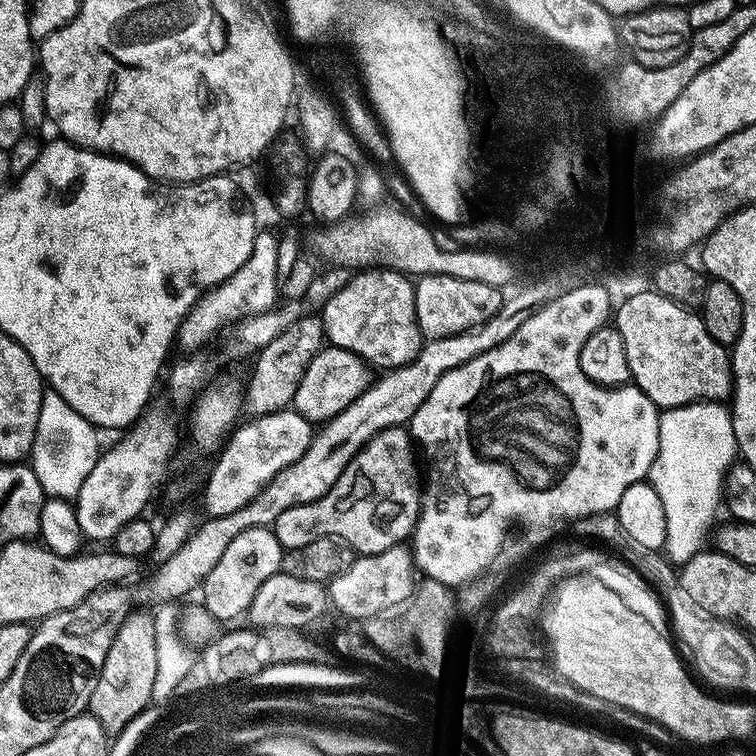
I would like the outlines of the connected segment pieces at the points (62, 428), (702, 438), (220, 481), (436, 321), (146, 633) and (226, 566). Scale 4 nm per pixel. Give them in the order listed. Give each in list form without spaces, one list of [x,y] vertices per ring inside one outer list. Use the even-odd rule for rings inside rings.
[[[46,390],[42,394],[42,410],[38,418],[38,430],[34,438],[30,466],[41,483],[45,497],[54,500],[75,501],[82,490],[82,482],[94,470],[100,460],[100,436],[95,424],[90,423],[78,410],[74,410],[62,398],[62,394]]]
[[[697,402],[684,404],[680,408],[670,408],[660,412],[660,433],[658,434],[658,454],[648,471],[647,479],[653,490],[662,498],[662,510],[666,510],[666,542],[664,548],[667,558],[673,565],[682,566],[694,554],[705,547],[704,538],[713,527],[716,507],[725,491],[725,477],[738,456],[731,411],[720,402]]]
[[[294,410],[268,413],[249,419],[246,423],[249,424],[240,424],[227,437],[228,445],[219,449],[220,457],[217,458],[208,481],[203,481],[204,508],[208,516],[234,514],[234,510],[246,506],[246,502],[253,500],[274,478],[274,474],[304,455],[312,437],[311,421],[302,418]]]
[[[421,276],[415,281],[416,321],[420,335],[425,341],[450,338],[480,328],[488,319],[494,318],[503,306],[501,289],[486,286],[482,282],[466,282],[466,278],[449,276]]]
[[[134,610],[124,619],[118,634],[112,639],[106,662],[96,676],[96,685],[88,703],[90,715],[104,727],[109,737],[115,738],[147,704],[153,703],[155,671],[158,668],[156,658],[156,624],[148,612]]]
[[[271,527],[251,528],[238,534],[238,538],[234,538],[234,542],[226,546],[222,558],[218,558],[214,570],[210,570],[210,574],[204,579],[203,608],[217,622],[236,620],[239,616],[241,619],[247,613],[250,602],[254,602],[254,594],[258,594],[258,586],[262,586],[266,578],[281,571],[284,554],[285,550],[280,546]]]

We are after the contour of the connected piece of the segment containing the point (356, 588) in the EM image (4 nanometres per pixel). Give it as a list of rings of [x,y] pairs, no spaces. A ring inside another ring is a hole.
[[[397,546],[373,556],[357,555],[348,569],[327,585],[328,599],[331,607],[337,608],[342,615],[363,622],[374,614],[384,612],[388,606],[410,598],[417,584],[418,569],[411,551],[407,547]],[[360,584],[368,584],[368,588],[363,588]]]

